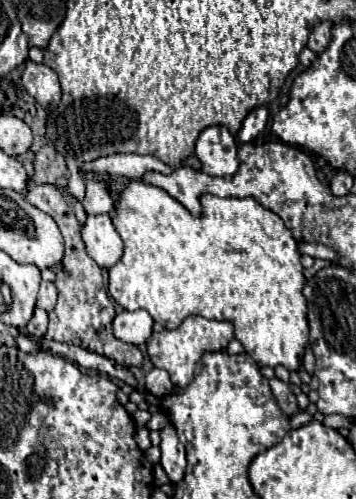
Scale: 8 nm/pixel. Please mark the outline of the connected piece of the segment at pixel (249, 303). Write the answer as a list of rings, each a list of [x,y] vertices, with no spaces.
[[[131,182],[115,206],[113,224],[125,244],[121,260],[109,270],[109,294],[125,310],[147,310],[163,328],[177,328],[187,316],[199,314],[209,320],[227,320],[237,330],[237,340],[257,366],[285,366],[299,370],[309,342],[307,302],[303,296],[303,266],[297,242],[283,220],[263,208],[255,198],[201,196],[203,216],[191,216],[185,206],[165,190]]]

